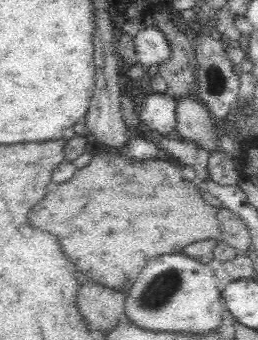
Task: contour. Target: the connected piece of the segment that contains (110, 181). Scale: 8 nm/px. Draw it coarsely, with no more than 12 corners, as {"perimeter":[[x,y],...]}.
{"perimeter":[[99,151],[29,223],[128,296],[155,255],[220,241],[183,167]]}

